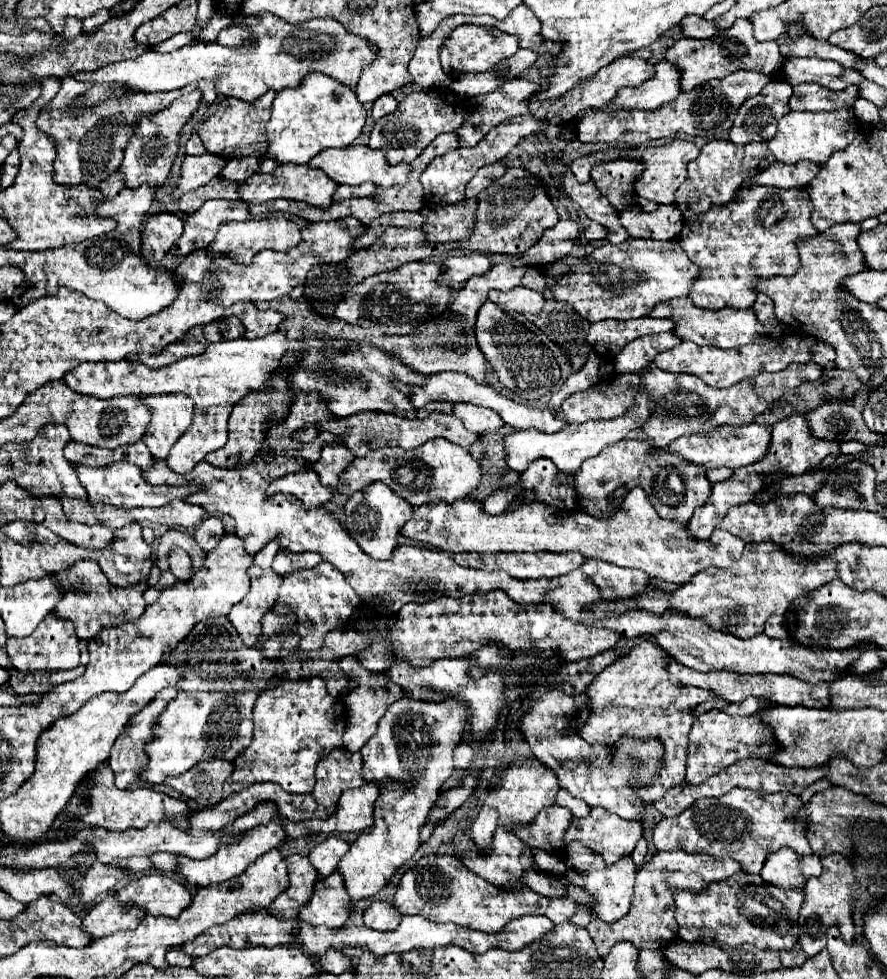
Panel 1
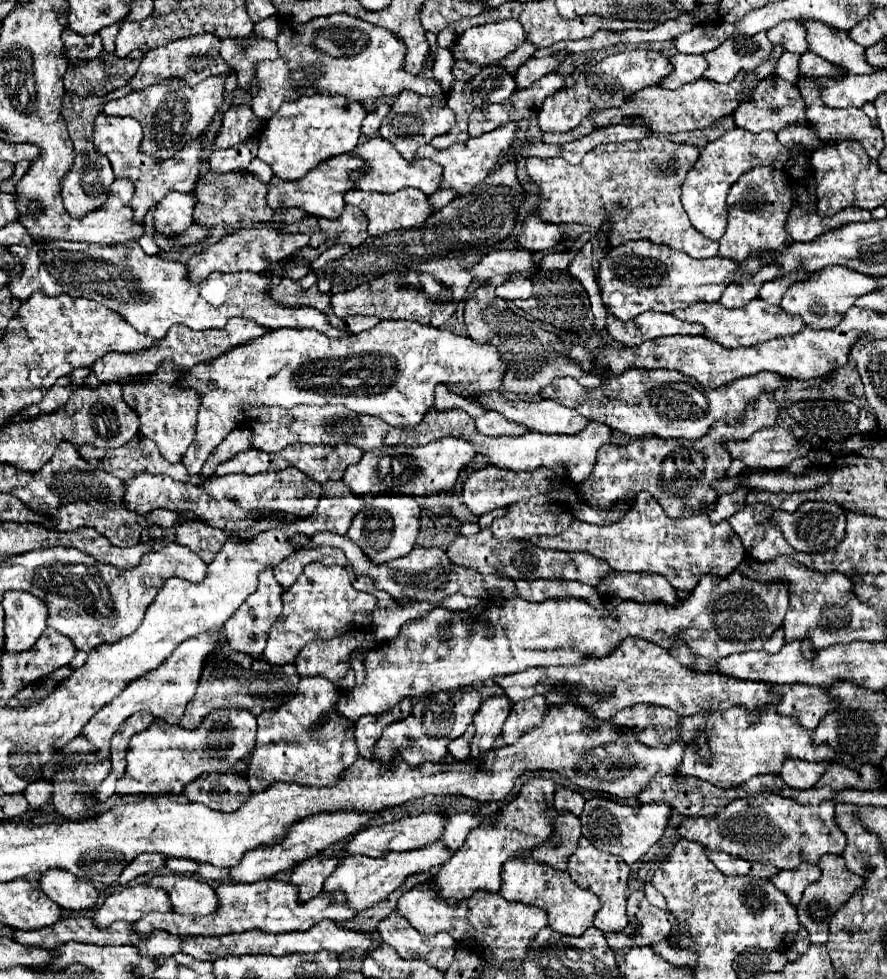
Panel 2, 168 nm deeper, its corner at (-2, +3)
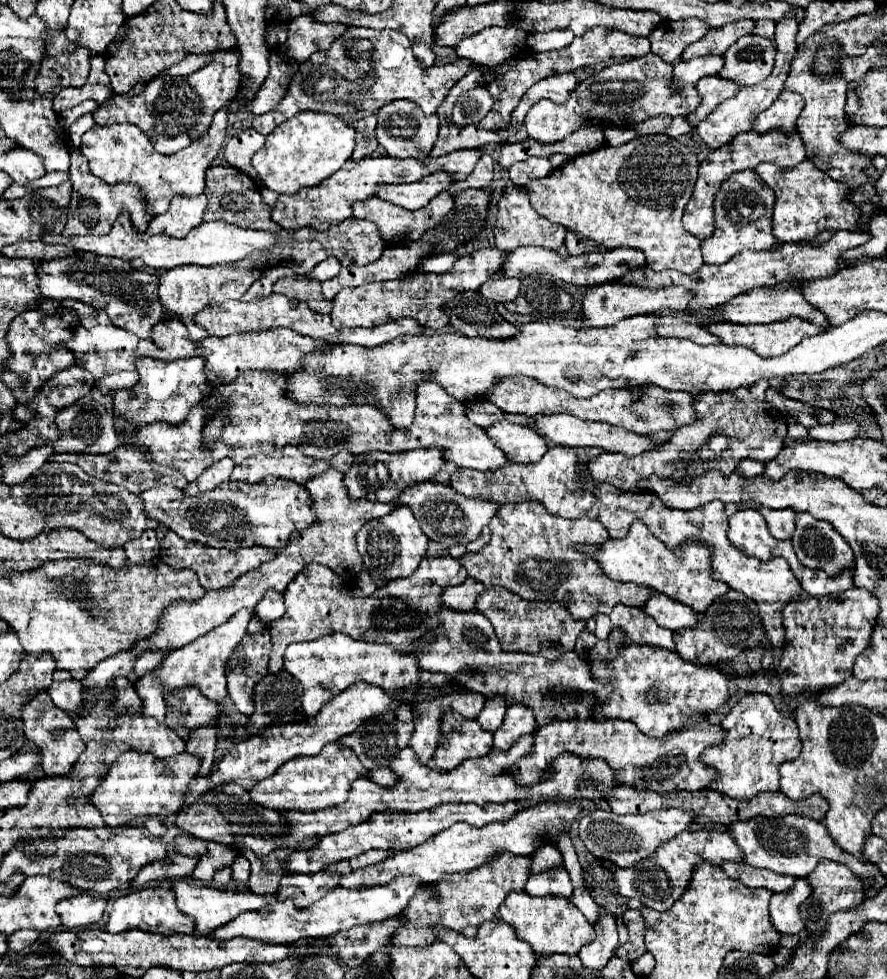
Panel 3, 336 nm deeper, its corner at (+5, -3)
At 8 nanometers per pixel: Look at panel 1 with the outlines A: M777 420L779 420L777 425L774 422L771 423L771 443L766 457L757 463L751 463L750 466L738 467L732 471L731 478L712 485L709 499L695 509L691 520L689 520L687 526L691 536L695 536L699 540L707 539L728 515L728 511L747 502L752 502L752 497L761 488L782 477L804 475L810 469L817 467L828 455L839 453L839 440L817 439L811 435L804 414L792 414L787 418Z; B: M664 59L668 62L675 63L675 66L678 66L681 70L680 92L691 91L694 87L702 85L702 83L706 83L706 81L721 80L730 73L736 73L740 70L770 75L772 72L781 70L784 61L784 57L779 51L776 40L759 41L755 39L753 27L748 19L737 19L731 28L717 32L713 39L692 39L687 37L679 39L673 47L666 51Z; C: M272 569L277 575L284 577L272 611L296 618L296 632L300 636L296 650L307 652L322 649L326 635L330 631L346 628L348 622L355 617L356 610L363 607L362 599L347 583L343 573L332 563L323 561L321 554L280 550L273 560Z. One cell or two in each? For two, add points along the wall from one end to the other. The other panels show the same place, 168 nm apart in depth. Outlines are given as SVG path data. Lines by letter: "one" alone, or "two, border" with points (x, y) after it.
A: one
B: one
C: two, border (322, 560), (312, 567), (301, 568), (283, 576)

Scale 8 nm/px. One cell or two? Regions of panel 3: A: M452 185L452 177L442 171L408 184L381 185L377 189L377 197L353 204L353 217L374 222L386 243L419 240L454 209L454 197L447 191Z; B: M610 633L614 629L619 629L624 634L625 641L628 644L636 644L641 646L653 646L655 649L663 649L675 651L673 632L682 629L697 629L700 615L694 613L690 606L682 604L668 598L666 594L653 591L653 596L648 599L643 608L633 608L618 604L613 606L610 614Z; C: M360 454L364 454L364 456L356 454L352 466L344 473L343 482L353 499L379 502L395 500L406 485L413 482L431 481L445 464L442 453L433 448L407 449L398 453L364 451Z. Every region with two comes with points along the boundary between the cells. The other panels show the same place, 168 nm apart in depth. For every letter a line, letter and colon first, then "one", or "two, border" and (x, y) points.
A: two, border (446, 191), (441, 191), (422, 208), (413, 210), (405, 209), (387, 199), (377, 197)
B: two, border (642, 609), (660, 625), (673, 631)
C: one

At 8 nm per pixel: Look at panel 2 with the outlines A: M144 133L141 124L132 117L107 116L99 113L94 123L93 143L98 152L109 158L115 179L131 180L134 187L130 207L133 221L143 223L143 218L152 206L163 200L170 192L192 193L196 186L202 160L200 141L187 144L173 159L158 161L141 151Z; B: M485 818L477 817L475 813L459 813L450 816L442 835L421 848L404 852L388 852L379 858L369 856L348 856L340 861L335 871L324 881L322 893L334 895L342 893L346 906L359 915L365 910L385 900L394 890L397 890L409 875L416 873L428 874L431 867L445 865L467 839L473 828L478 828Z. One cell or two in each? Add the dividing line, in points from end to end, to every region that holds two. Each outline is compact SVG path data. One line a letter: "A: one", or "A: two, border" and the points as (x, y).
A: one
B: one

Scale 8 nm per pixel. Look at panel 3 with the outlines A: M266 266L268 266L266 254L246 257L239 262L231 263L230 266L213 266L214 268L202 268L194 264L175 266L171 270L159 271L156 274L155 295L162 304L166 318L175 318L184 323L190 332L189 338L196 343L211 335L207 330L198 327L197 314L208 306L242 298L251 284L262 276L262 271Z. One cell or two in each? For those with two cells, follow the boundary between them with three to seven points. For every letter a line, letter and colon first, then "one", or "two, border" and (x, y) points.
A: one

